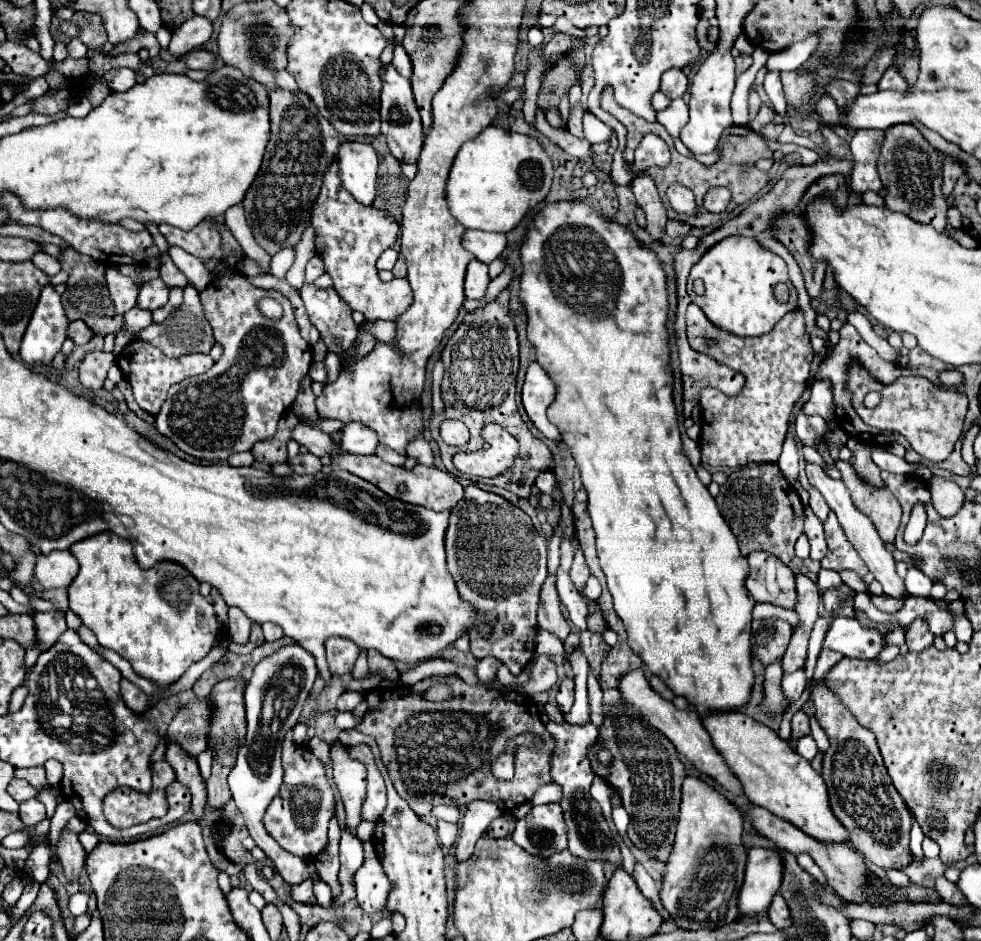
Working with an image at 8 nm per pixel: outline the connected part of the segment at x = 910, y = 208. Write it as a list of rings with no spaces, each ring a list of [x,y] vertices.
[[[902,123],[884,129],[878,173],[884,187],[888,189],[888,195],[884,197],[886,207],[890,211],[900,211],[904,215],[910,215],[910,219],[918,223],[928,223],[938,233],[942,233],[946,227],[946,211],[948,211],[948,203],[940,191],[942,165],[944,165],[944,157],[928,145],[928,141],[914,125]]]

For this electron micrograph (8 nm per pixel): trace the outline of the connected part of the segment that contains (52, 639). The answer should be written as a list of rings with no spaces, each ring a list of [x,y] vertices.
[[[50,611],[50,613],[34,613],[36,623],[36,643],[26,649],[24,653],[24,665],[32,667],[42,651],[52,647],[58,641],[58,635],[66,631],[66,619],[62,611]]]

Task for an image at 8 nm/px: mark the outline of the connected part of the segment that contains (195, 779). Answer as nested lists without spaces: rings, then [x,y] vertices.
[[[168,743],[166,759],[170,761],[172,767],[176,767],[176,779],[190,789],[192,811],[194,811],[196,817],[200,817],[204,803],[206,803],[206,785],[204,785],[204,779],[198,773],[196,761],[192,757],[188,757],[180,747],[176,747],[176,743]]]

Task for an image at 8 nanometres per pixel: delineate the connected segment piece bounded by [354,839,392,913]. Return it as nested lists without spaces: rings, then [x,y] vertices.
[[[370,839],[364,841],[364,851],[366,851],[366,859],[354,877],[356,899],[366,913],[376,913],[386,905],[386,897],[392,883],[384,875]]]

